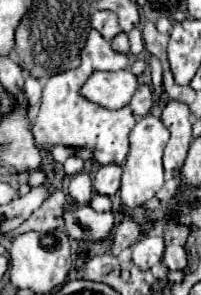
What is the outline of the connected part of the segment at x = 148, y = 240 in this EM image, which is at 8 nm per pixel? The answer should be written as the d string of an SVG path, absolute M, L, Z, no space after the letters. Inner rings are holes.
M144 235L136 245L132 245L132 261L148 271L156 263L160 263L164 255L164 239L160 235Z

